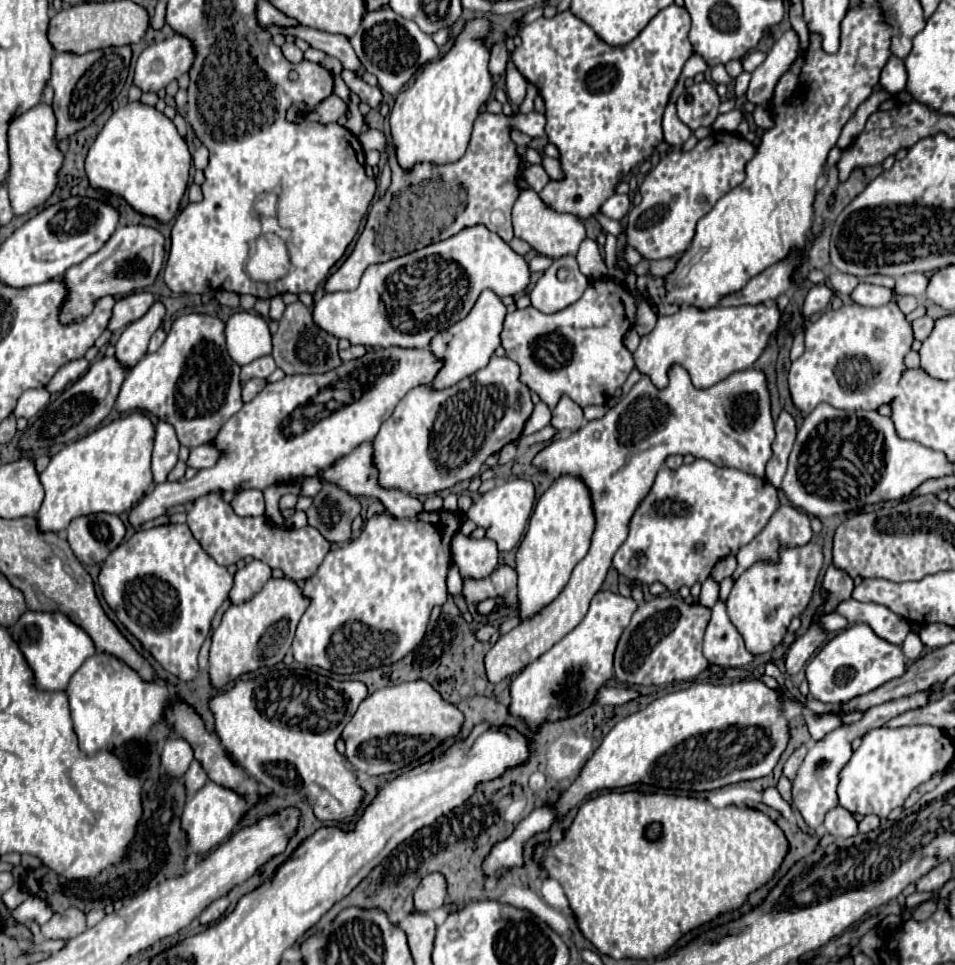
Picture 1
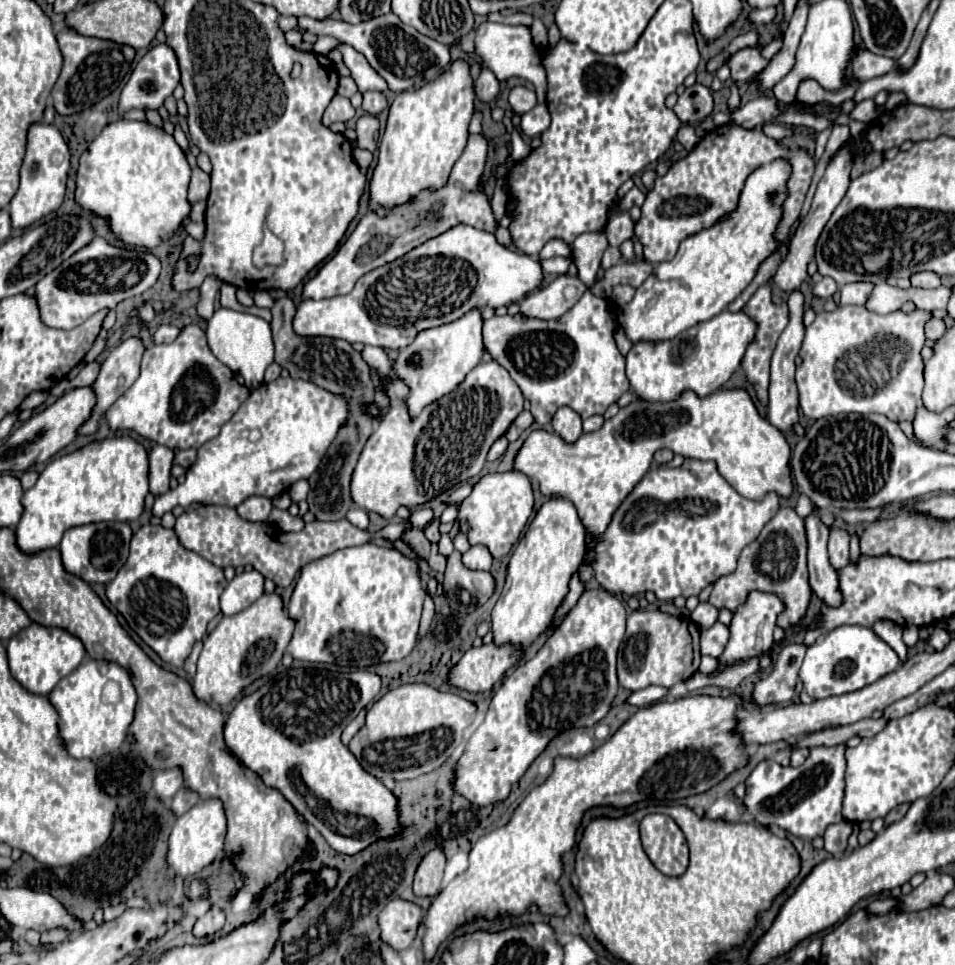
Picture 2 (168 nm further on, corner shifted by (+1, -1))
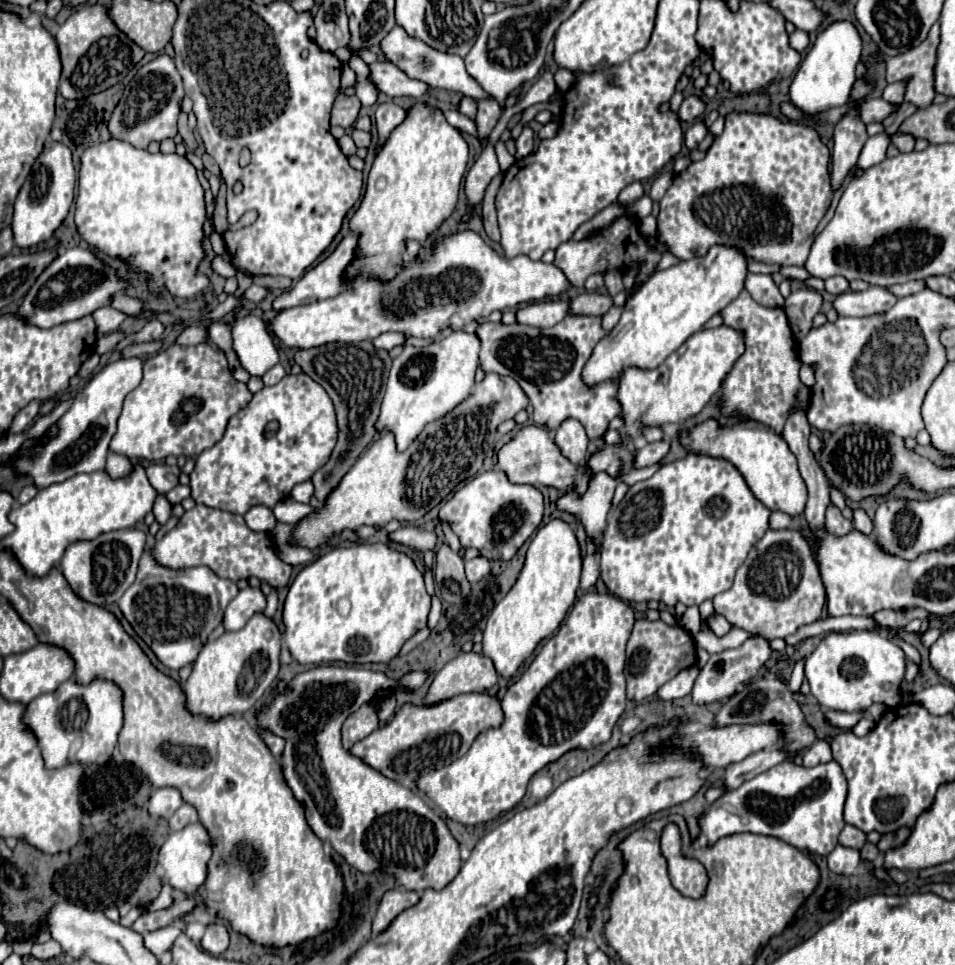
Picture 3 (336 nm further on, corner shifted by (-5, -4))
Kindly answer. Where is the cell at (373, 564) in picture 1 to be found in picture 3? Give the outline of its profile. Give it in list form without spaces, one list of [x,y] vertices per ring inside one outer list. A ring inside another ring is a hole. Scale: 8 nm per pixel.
[[[362,544],[362,546],[356,546],[356,548],[334,548],[334,550],[328,550],[326,554],[322,554],[318,560],[314,560],[312,564],[304,566],[302,572],[296,576],[296,580],[292,582],[290,586],[290,592],[288,592],[288,598],[284,602],[284,640],[288,644],[288,650],[292,654],[294,660],[298,660],[300,664],[317,666],[322,664],[328,664],[332,662],[344,662],[346,664],[368,664],[368,663],[387,663],[398,656],[398,652],[402,650],[404,642],[408,638],[412,638],[420,628],[426,626],[428,622],[428,612],[430,612],[430,594],[426,592],[426,586],[424,586],[424,576],[408,576],[412,574],[410,568],[408,568],[408,556],[402,554],[402,552],[396,552],[396,550],[390,550],[386,544]],[[346,598],[348,604],[350,604],[350,610],[348,614],[340,614],[338,612],[338,602]]]

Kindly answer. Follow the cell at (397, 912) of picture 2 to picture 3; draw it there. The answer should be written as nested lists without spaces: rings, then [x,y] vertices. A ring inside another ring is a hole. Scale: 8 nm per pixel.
[[[392,890],[392,892],[386,892],[382,902],[380,902],[380,908],[376,912],[376,918],[374,918],[374,924],[372,924],[372,932],[374,934],[382,934],[384,930],[388,930],[388,926],[394,922],[394,918],[398,914],[402,914],[404,910],[408,910],[410,906],[414,906],[416,902],[416,894],[408,892],[408,890]]]

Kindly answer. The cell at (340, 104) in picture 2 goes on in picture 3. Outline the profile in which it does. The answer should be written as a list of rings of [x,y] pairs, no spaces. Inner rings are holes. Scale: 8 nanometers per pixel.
[[[340,94],[334,102],[334,108],[332,108],[332,124],[342,126],[342,128],[350,128],[350,126],[354,126],[358,112],[360,112],[360,100],[356,96]]]

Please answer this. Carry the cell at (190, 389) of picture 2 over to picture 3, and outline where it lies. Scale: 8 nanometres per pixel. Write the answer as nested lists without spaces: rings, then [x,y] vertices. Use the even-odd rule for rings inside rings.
[[[210,342],[196,346],[172,344],[144,362],[144,378],[140,386],[124,398],[124,408],[118,418],[118,430],[110,442],[110,450],[136,460],[164,460],[170,454],[198,456],[224,436],[228,420],[242,410],[250,398],[252,392],[246,388],[246,384],[232,376],[226,354],[220,348]]]

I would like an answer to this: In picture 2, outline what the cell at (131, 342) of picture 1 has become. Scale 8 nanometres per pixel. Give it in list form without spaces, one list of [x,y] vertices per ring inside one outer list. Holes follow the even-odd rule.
[[[138,337],[126,339],[110,351],[110,355],[104,359],[100,367],[96,381],[92,383],[96,395],[94,413],[90,413],[90,421],[82,423],[78,435],[94,435],[98,431],[100,419],[108,411],[108,407],[138,379],[142,353],[144,345]]]

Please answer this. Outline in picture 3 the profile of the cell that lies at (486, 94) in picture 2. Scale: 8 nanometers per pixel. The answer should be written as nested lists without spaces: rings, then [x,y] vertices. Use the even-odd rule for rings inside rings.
[[[488,96],[484,100],[478,100],[478,110],[476,110],[476,124],[478,124],[478,134],[488,136],[492,128],[496,126],[498,118],[502,114],[502,108],[494,96]]]

